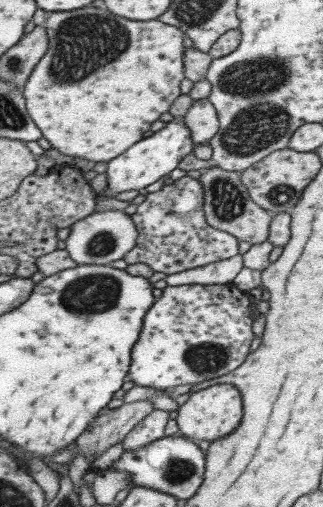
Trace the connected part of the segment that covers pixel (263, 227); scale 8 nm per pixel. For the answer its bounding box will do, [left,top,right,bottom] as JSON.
[197,166,272,245]

